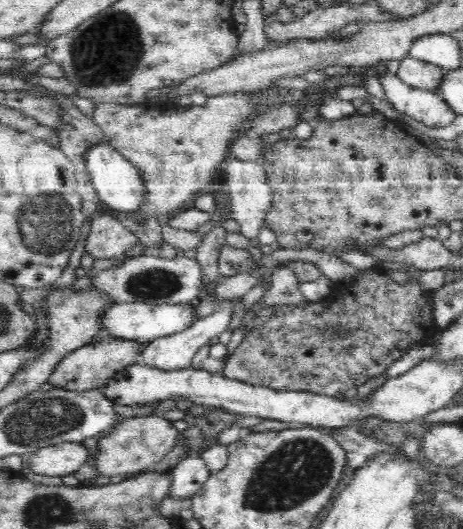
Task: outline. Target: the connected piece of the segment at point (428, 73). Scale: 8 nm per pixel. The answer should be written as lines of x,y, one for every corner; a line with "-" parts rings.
407,55
406,58
400,60
400,66
396,74
409,86
436,90
446,71
440,66
431,65
428,62
420,61

